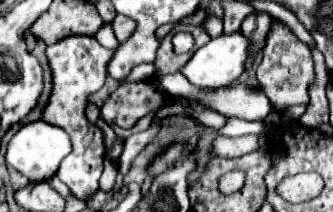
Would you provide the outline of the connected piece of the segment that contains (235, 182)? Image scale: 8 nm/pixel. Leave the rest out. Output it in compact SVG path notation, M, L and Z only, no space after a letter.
M240 171L228 173L228 175L220 177L220 191L222 193L232 193L232 191L240 189L242 183L244 183L244 173L240 173Z

